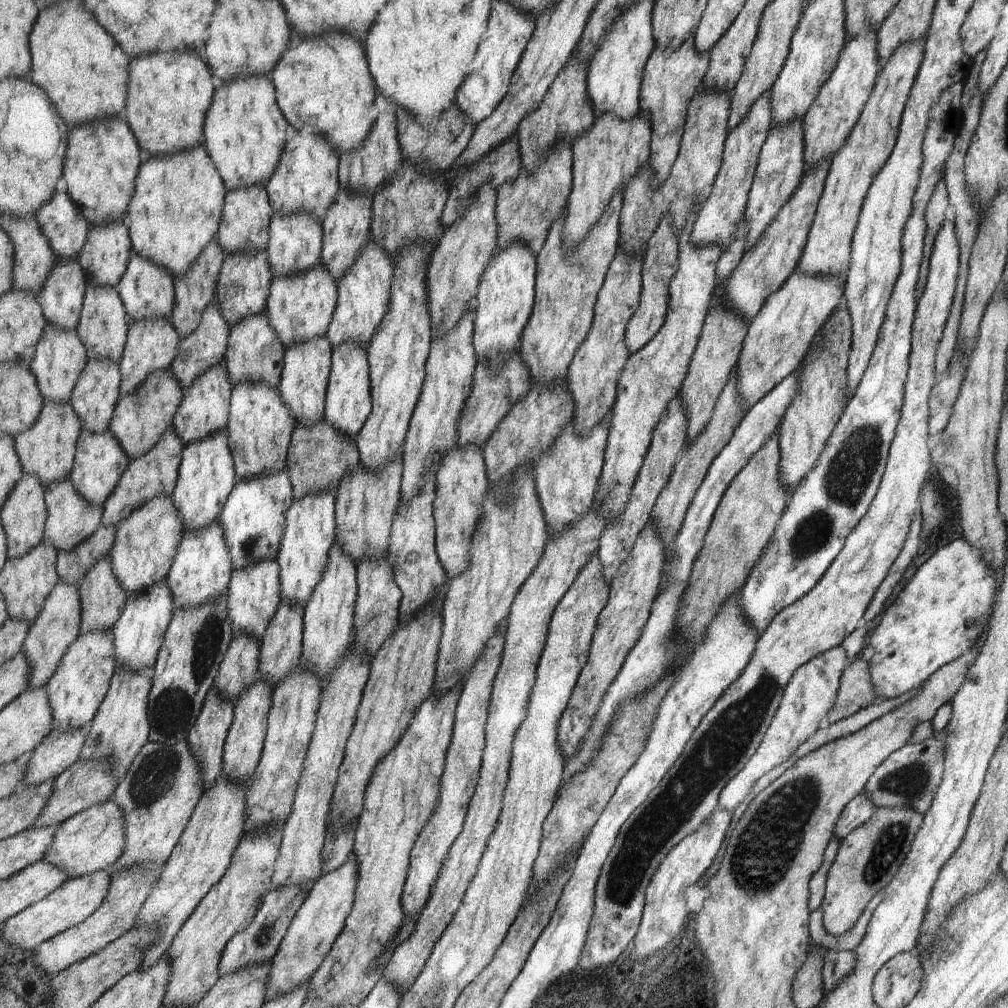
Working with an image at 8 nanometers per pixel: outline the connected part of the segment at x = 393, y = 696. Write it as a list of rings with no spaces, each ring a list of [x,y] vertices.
[[[439,600],[415,620],[409,620],[407,624],[399,623],[397,632],[372,659],[370,679],[364,690],[354,731],[346,744],[346,759],[343,761],[331,802],[326,844],[322,852],[323,875],[331,874],[347,864],[354,852],[359,816],[362,815],[367,788],[374,779],[375,768],[387,754],[399,746],[407,728],[415,720],[415,712],[419,712],[419,708],[430,699],[434,691],[443,636],[443,604],[443,600]]]

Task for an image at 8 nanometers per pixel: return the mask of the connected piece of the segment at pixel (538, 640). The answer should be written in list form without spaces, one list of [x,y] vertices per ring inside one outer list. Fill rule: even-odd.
[[[593,507],[591,512],[583,520],[579,520],[573,528],[567,528],[567,532],[559,532],[552,539],[549,538],[539,566],[523,584],[515,599],[507,622],[502,666],[499,668],[492,691],[481,775],[474,798],[471,799],[465,830],[451,847],[445,867],[433,888],[434,891],[431,892],[421,916],[416,920],[417,924],[411,938],[397,946],[392,960],[384,970],[383,978],[389,980],[391,984],[396,984],[397,988],[402,988],[403,996],[407,996],[407,992],[414,987],[415,981],[429,962],[435,945],[442,938],[447,927],[454,922],[471,882],[478,875],[479,864],[483,862],[491,836],[495,836],[499,818],[503,814],[504,796],[510,783],[511,751],[515,736],[529,714],[527,710],[531,702],[531,692],[538,678],[539,661],[542,659],[543,651],[546,650],[551,621],[563,596],[574,587],[575,582],[582,575],[583,568],[587,568],[591,558],[597,554],[600,539],[608,522],[609,520],[605,516],[599,516],[597,508]]]

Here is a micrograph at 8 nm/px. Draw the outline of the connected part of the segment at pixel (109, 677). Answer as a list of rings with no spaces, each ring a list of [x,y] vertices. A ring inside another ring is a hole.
[[[99,630],[87,636],[79,635],[67,654],[63,656],[62,667],[55,672],[55,676],[46,686],[53,708],[53,728],[71,732],[85,728],[93,721],[101,703],[109,694],[117,668],[113,630]]]

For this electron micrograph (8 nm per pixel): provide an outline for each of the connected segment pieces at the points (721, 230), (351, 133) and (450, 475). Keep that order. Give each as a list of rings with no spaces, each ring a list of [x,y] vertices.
[[[769,91],[759,96],[758,102],[751,107],[745,120],[726,136],[725,146],[722,148],[721,168],[714,179],[710,196],[699,209],[691,242],[699,244],[719,244],[725,250],[727,244],[738,234],[738,224],[746,210],[746,199],[749,198],[750,184],[753,182],[754,171],[757,168],[758,154],[767,136],[771,123],[771,106],[769,106]]]
[[[333,30],[321,36],[301,38],[268,76],[274,80],[279,108],[291,129],[321,134],[337,154],[361,148],[378,122],[378,88],[369,72],[363,46],[349,34]]]
[[[457,443],[453,452],[447,452],[438,470],[438,495],[434,504],[437,527],[435,546],[449,580],[455,580],[471,568],[471,543],[483,520],[483,504],[490,489],[485,460],[484,449],[475,444],[461,448]]]

